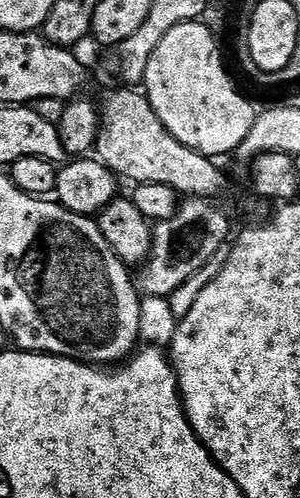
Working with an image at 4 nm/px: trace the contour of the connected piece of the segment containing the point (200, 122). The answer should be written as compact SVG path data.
M201 21L185 22L172 28L172 32L160 40L156 52L152 52L144 83L146 98L156 116L160 116L164 128L168 128L180 144L215 160L241 147L256 117L253 104L226 75L218 42Z

